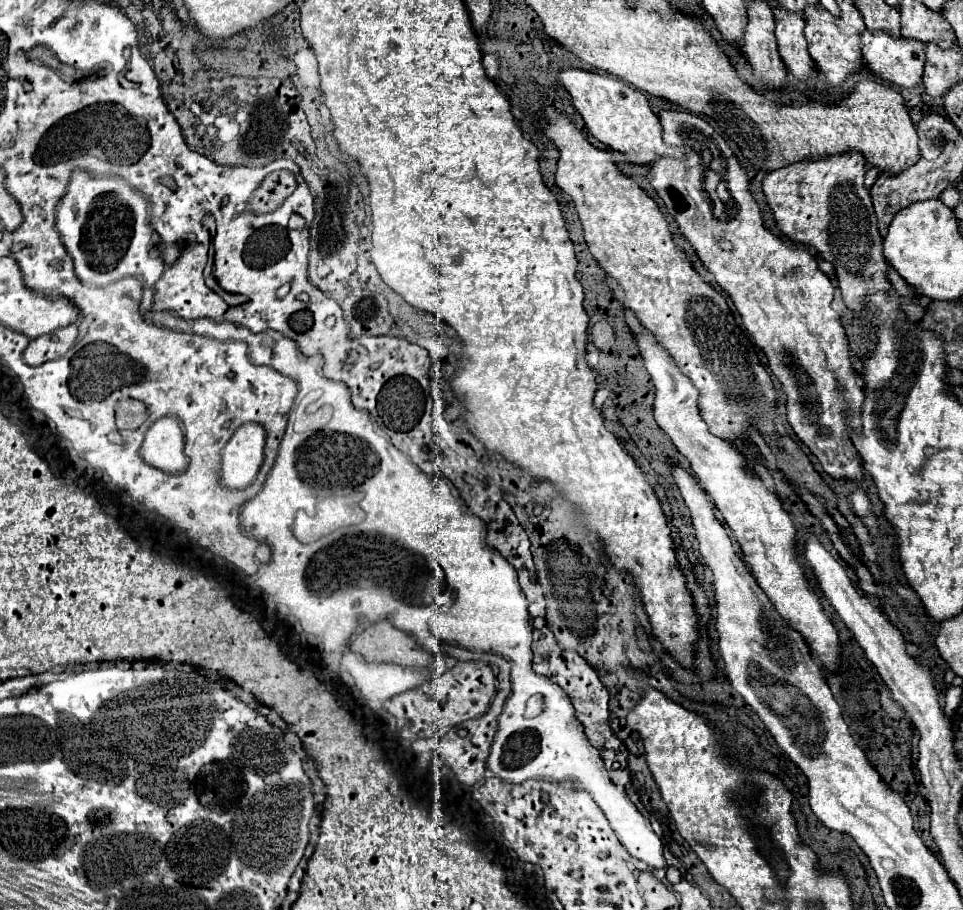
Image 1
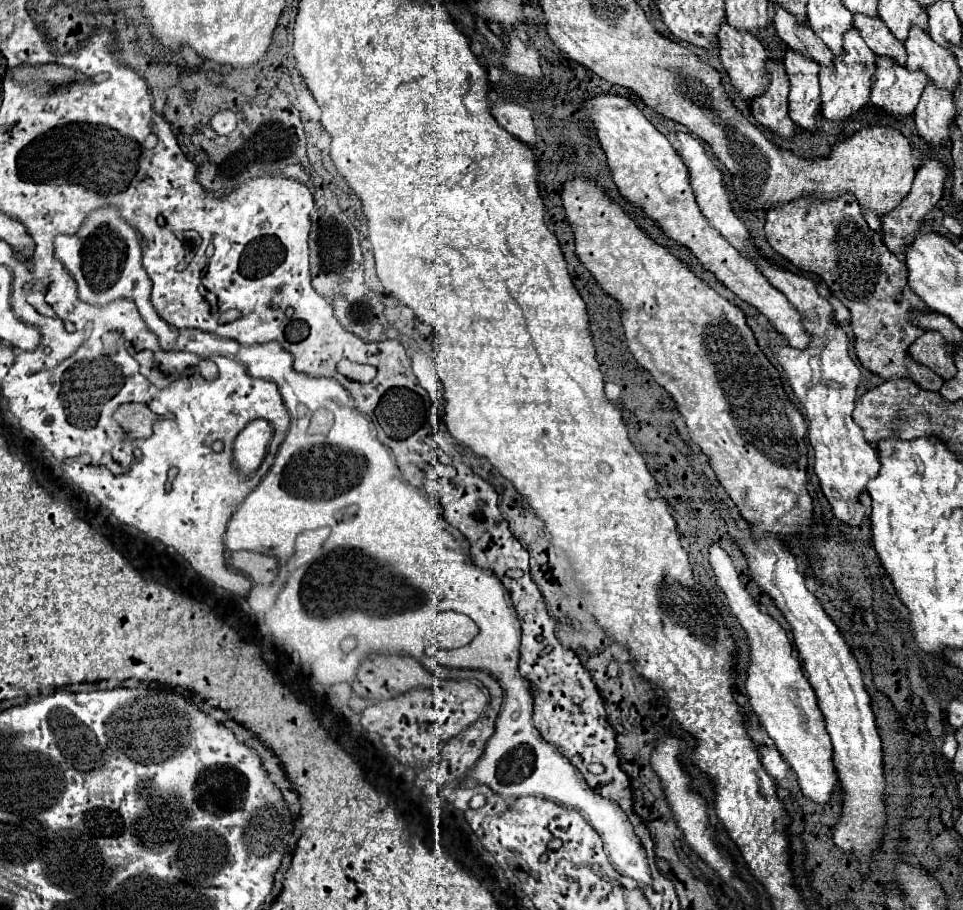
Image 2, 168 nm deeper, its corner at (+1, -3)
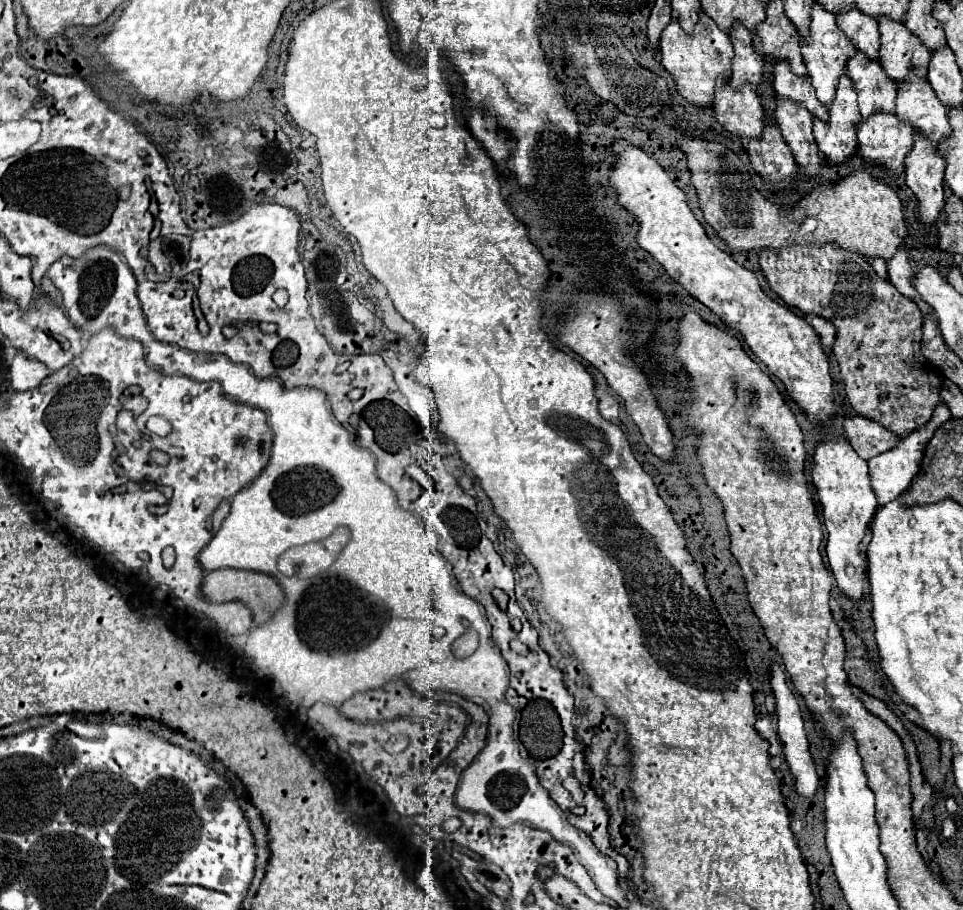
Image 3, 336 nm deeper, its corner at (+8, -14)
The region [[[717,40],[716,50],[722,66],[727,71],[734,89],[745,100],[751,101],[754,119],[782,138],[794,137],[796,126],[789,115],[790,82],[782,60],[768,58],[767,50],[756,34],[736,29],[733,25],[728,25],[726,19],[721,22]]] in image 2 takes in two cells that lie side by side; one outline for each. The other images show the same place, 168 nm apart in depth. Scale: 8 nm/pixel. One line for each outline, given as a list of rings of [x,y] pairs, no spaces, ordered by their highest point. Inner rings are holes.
[[[725,19],[721,22],[717,32],[717,40],[716,50],[719,52],[722,66],[727,71],[734,89],[745,100],[751,101],[757,96],[761,96],[768,84],[767,72],[764,66],[768,55],[756,34],[736,29],[733,25],[728,25]]]
[[[767,58],[764,63],[768,84],[761,96],[751,100],[752,115],[758,124],[782,138],[794,137],[795,122],[789,115],[790,82],[782,60]]]

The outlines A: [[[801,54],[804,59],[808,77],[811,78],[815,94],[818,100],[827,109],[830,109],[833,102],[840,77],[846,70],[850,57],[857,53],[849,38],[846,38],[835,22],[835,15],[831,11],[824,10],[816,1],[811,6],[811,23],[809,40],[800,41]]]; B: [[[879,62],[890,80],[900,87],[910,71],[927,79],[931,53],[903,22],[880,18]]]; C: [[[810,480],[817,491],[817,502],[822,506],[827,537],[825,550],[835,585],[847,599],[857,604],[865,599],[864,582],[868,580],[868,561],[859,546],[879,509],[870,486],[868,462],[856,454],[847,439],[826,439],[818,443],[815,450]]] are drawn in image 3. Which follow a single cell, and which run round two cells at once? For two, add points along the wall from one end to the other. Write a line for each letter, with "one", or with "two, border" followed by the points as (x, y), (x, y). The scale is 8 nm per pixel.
A: one
B: one
C: one

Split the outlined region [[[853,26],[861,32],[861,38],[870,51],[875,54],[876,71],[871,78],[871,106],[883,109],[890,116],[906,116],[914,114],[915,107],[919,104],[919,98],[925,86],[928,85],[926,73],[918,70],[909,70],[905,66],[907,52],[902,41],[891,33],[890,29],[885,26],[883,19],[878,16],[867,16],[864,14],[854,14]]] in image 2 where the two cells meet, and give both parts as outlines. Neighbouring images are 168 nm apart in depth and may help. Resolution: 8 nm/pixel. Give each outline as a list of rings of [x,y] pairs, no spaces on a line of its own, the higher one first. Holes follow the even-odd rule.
[[[854,14],[853,26],[861,32],[861,38],[875,56],[886,56],[905,66],[907,52],[903,42],[898,41],[881,17]]]
[[[876,56],[875,64],[869,104],[883,109],[890,116],[914,114],[919,98],[929,82],[926,73],[909,70],[886,56]]]

